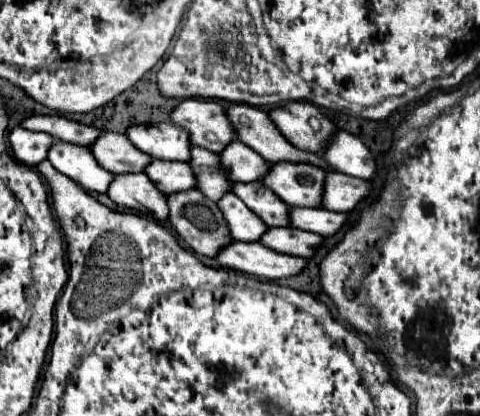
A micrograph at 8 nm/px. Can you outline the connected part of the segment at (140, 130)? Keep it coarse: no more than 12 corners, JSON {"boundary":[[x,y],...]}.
{"boundary":[[174,123],[136,125],[128,139],[154,159],[190,161]]}

